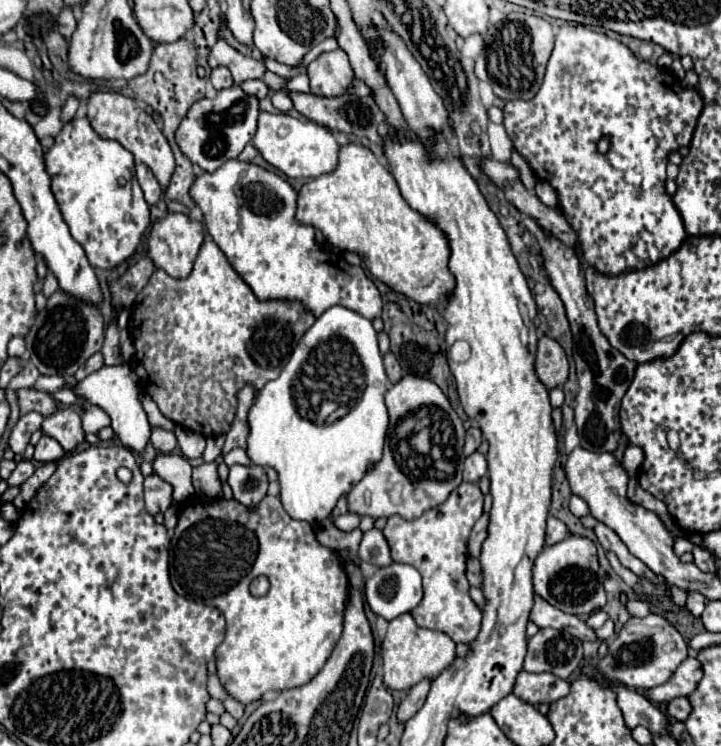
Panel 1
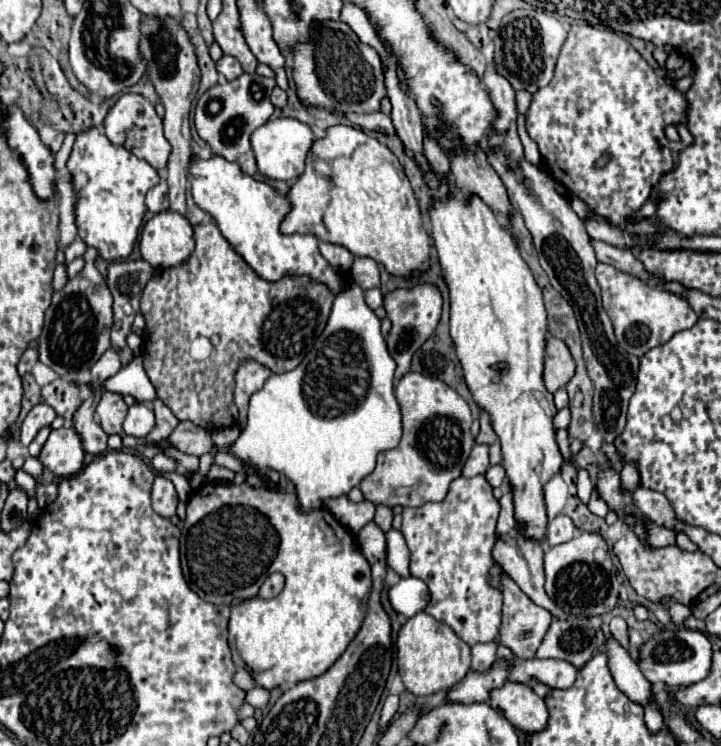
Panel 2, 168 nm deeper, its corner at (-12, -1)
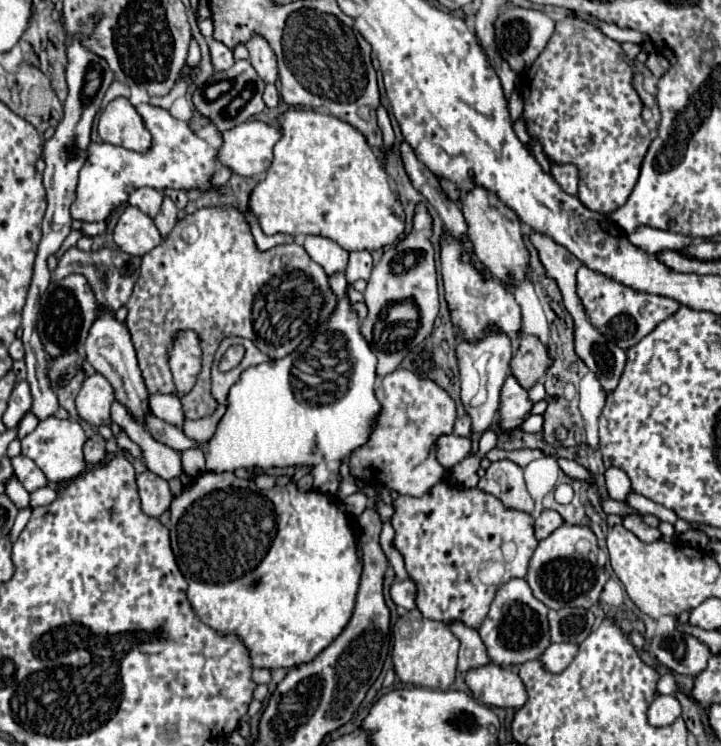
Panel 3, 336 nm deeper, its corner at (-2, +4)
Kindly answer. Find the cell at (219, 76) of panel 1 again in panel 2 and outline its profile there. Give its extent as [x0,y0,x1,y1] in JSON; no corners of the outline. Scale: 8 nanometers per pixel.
[216,56,244,80]

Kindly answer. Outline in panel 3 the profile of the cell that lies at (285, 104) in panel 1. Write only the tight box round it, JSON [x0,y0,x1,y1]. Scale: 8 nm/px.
[246,37,278,83]

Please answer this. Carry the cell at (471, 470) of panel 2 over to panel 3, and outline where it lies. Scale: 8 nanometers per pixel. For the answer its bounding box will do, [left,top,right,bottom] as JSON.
[438,435,472,469]

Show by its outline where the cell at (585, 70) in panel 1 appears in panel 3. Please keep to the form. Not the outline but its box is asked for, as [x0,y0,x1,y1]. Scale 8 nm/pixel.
[524,15,650,215]

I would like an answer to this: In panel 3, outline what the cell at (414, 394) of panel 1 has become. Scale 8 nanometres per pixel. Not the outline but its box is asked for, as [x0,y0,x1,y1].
[350,369,456,497]

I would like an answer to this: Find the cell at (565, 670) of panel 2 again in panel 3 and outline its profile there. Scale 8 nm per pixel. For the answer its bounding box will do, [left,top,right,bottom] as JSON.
[540,643,578,673]

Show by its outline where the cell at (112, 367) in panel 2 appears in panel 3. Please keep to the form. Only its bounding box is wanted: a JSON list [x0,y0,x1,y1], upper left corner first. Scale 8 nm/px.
[84,439,106,465]

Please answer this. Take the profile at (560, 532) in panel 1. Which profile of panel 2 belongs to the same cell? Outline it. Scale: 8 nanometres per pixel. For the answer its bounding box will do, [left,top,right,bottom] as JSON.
[546,514,576,546]

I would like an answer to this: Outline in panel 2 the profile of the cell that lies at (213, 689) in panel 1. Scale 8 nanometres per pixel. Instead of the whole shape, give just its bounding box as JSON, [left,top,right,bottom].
[246,688,270,708]

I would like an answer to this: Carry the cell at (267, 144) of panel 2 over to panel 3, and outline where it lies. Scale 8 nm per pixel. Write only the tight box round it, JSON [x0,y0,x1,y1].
[218,121,280,177]

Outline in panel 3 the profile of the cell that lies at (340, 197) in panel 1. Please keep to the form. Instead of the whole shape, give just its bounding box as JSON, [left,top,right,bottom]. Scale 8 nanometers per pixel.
[248,107,404,251]

